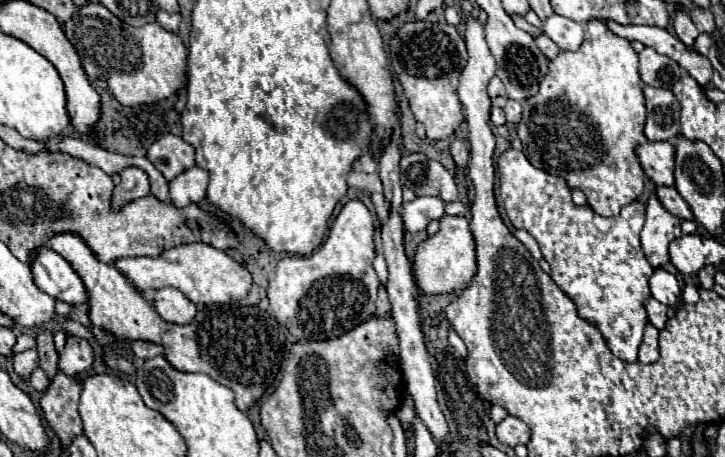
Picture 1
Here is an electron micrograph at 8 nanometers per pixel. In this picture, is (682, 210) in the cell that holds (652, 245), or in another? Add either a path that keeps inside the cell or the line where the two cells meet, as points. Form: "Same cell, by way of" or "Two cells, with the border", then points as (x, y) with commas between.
Two cells, with the border (655, 193), (660, 204), (670, 214), (681, 218), (681, 221)

